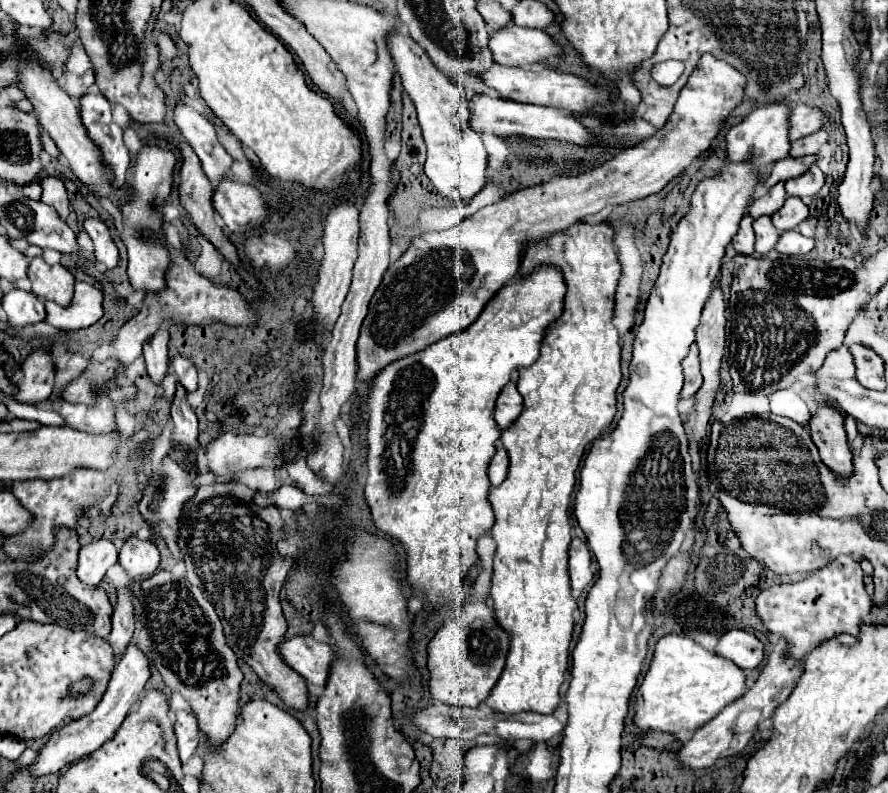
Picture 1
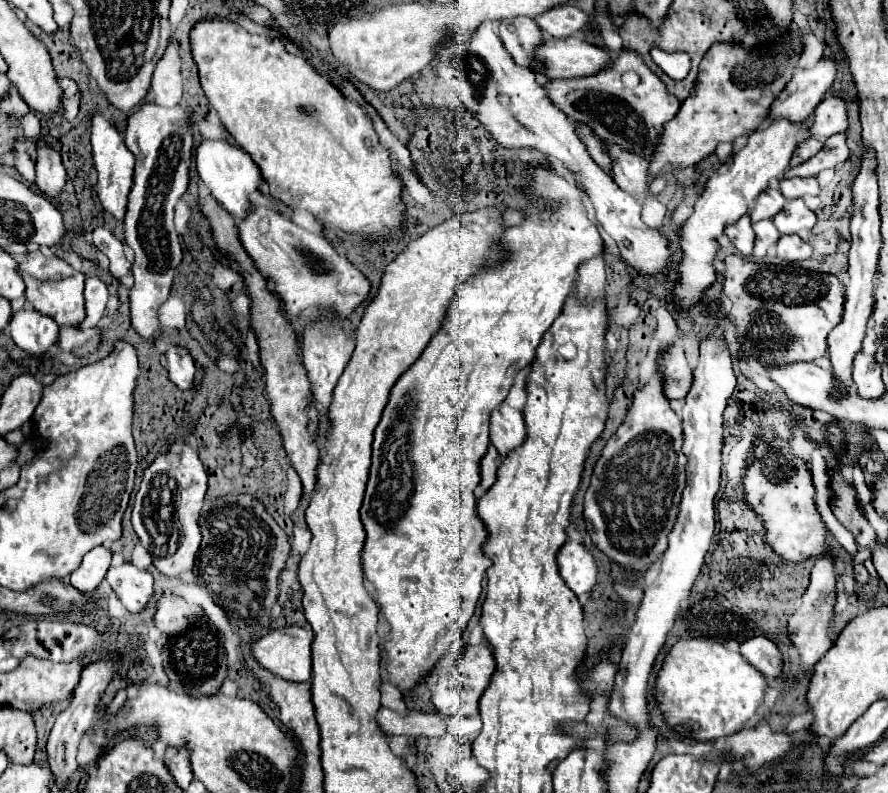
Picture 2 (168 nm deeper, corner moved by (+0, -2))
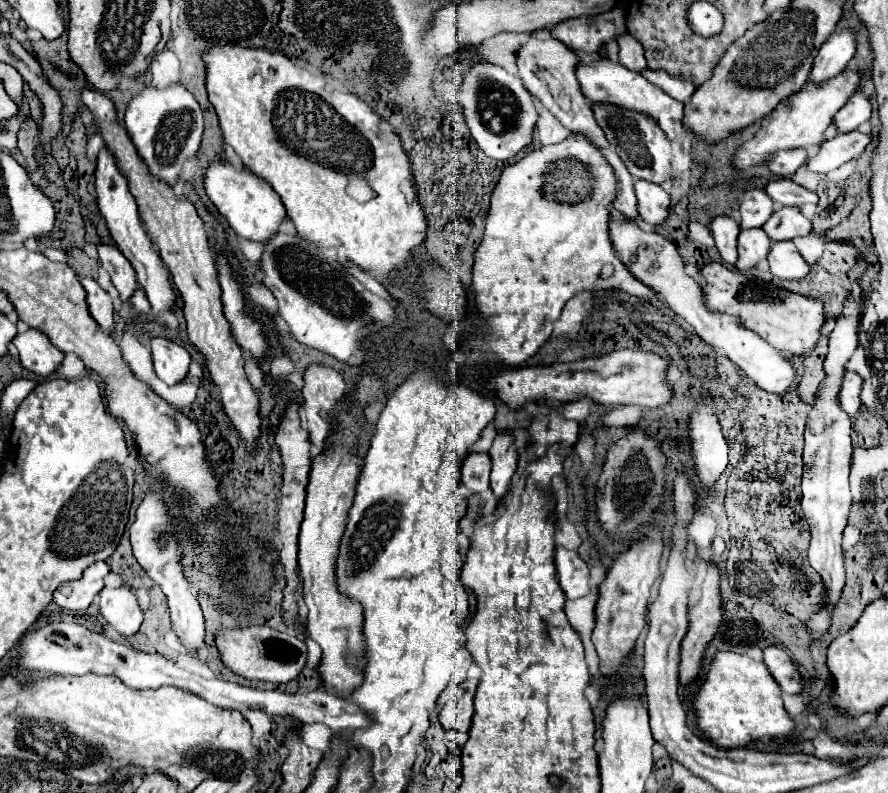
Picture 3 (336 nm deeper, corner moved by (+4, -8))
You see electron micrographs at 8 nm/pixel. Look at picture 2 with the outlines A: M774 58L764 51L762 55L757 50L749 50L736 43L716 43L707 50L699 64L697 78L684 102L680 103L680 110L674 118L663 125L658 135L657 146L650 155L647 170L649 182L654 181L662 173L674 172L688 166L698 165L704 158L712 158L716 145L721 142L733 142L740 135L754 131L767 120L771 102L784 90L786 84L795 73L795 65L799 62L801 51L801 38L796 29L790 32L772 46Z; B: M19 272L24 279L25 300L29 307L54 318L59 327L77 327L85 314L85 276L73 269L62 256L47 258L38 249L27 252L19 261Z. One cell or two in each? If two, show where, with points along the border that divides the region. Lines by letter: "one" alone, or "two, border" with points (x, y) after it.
A: one
B: one

